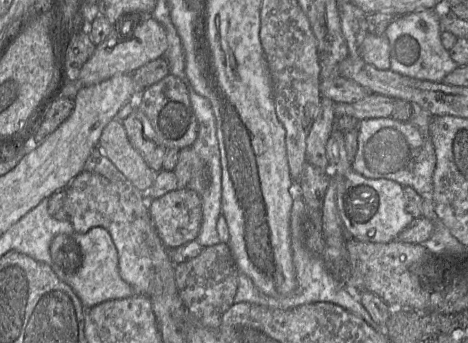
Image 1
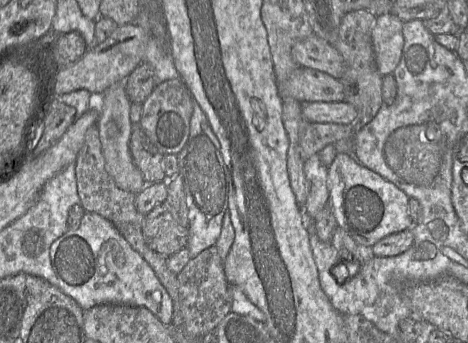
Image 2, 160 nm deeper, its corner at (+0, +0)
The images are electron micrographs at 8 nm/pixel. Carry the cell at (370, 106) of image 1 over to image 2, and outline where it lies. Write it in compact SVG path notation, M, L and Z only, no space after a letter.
M302 102L302 116L314 123L335 123L350 125L355 121L357 111L348 102Z

